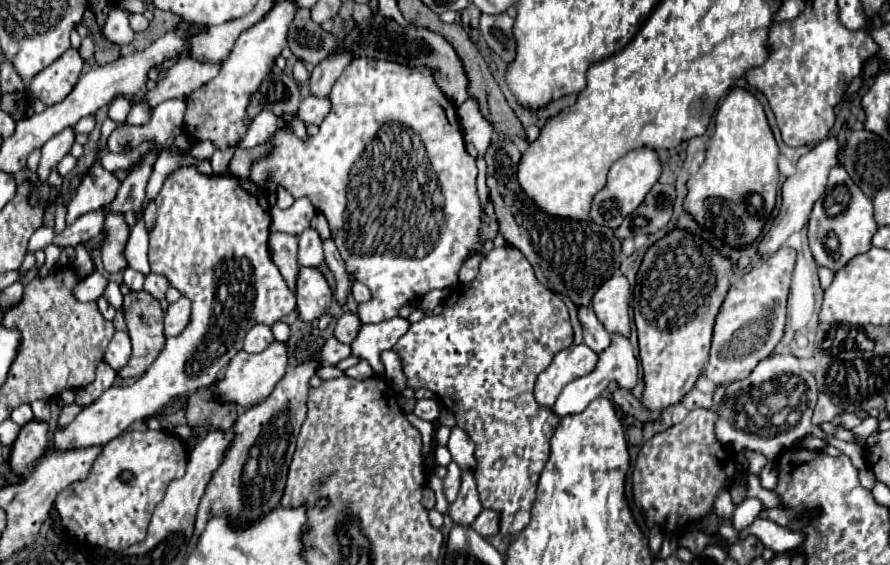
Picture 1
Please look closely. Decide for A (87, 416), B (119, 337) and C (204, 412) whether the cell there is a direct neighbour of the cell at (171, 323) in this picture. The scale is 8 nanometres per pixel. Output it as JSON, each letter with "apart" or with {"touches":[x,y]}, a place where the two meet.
{"A":{"touches":[187,319]},"B":"apart","C":"apart"}

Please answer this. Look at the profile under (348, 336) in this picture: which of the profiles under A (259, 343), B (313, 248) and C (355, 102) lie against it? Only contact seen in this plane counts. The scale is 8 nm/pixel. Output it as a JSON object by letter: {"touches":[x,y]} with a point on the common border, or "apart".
{"A":"apart","B":"apart","C":{"touches":[359,318]}}

